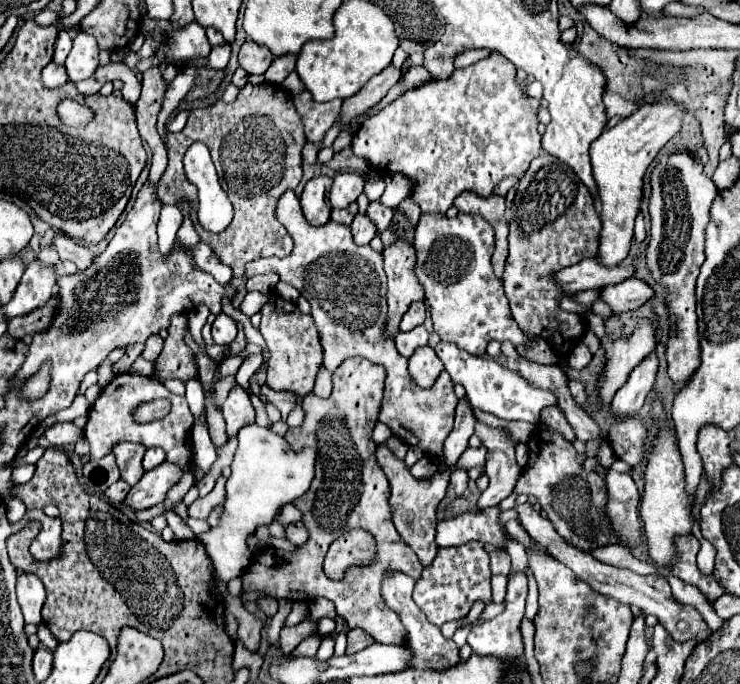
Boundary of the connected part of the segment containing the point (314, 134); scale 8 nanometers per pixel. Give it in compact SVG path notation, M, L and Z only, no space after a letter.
M305 89L303 93L299 93L299 95L293 97L293 103L295 103L297 111L303 117L307 141L313 143L313 145L317 145L317 149L323 149L323 137L331 129L331 125L335 123L335 119L339 117L343 99L333 99L333 101L317 103L311 97L311 93Z

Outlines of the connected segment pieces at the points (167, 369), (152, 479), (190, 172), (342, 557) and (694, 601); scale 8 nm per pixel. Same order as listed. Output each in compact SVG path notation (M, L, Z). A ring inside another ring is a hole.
M175 315L169 325L167 353L161 353L155 361L157 375L161 379L181 379L199 381L199 369L193 351L185 343L185 333L189 331L187 315Z
M161 463L159 467L143 473L139 483L131 487L125 503L135 511L149 509L165 499L169 487L177 483L179 477L181 477L181 471L177 471L173 463Z
M193 143L184 155L183 163L187 179L198 190L199 223L209 232L221 233L233 219L233 205L219 185L219 175L205 143Z
M351 531L349 535L331 543L325 555L325 573L331 579L341 579L351 565L363 565L376 553L375 540L365 531Z
M671 573L668 574L666 579L677 601L698 610L712 631L718 630L724 624L724 621L716 615L713 604L705 599L697 587L683 582Z

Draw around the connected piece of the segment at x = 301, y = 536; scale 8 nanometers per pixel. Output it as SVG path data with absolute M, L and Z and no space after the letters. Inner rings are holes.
M297 521L297 523L291 523L291 525L287 525L287 527L285 527L285 537L287 537L287 541L291 541L293 545L299 545L299 543L303 543L303 541L305 541L307 531L305 531L303 523L301 523L301 521Z

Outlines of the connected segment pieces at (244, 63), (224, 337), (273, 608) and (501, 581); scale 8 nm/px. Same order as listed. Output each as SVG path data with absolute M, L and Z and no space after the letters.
M247 39L239 49L239 65L247 73L265 73L267 67L271 65L271 61L273 61L273 55L271 55L269 49L265 51L267 55L263 55L263 49L265 47L261 47L261 45Z
M217 315L213 323L213 339L217 345L229 345L237 337L237 323L229 315Z
M259 597L257 599L257 605L259 609L267 615L267 617L273 617L277 613L277 601L273 597Z
M493 575L491 577L491 593L493 593L493 603L503 603L505 599L505 585L507 585L507 577L505 575Z

